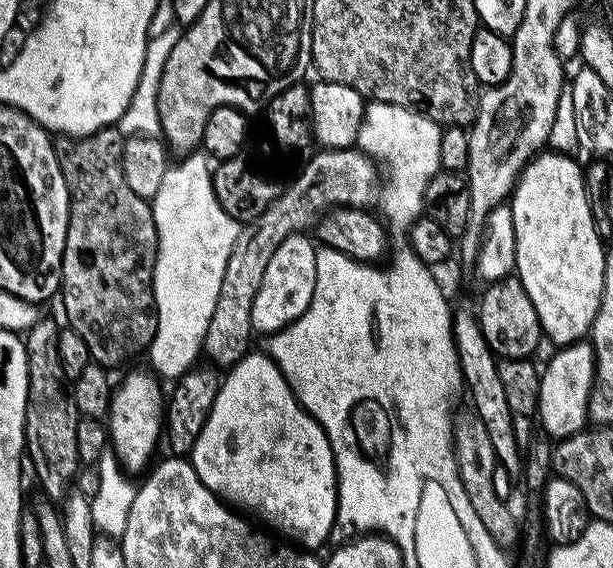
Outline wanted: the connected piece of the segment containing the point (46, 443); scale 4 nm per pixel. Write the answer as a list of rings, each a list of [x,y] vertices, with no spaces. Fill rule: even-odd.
[[[46,318],[39,319],[24,336],[28,362],[28,398],[26,399],[26,447],[28,464],[38,475],[38,484],[49,499],[58,502],[71,491],[70,483],[80,469],[76,454],[76,426],[80,413],[74,406],[68,381],[62,375],[58,350],[59,325]]]

